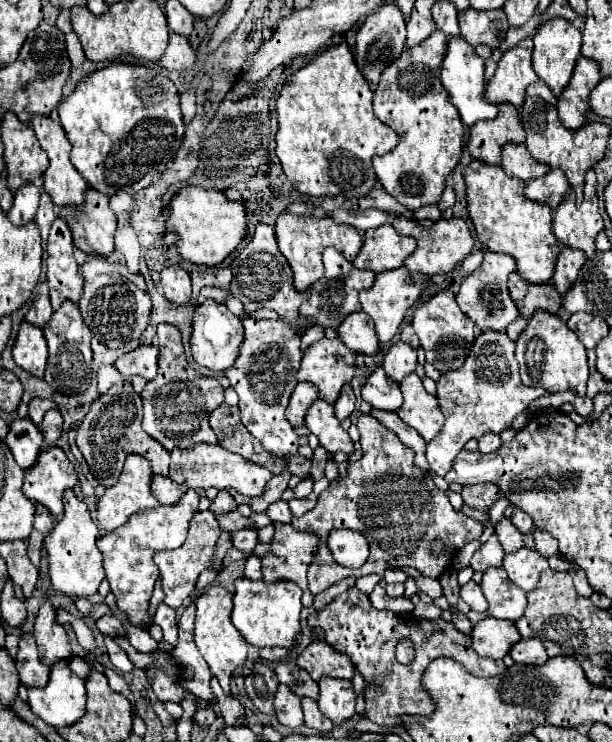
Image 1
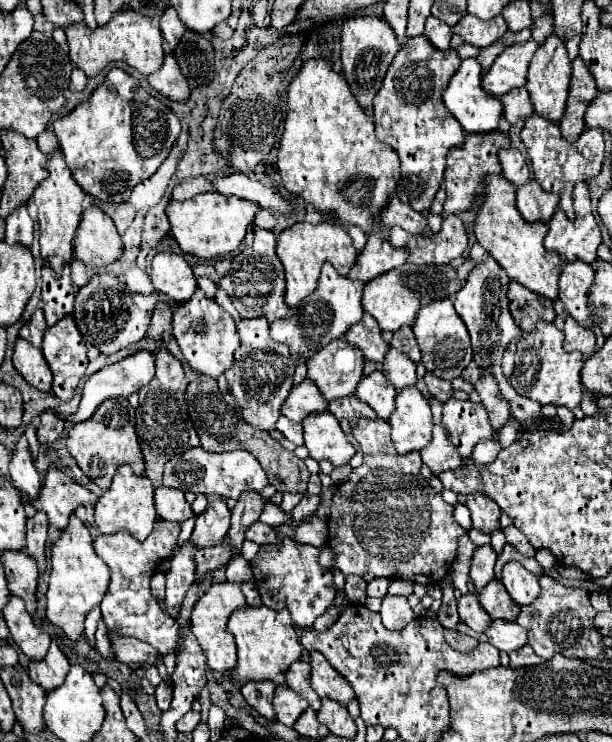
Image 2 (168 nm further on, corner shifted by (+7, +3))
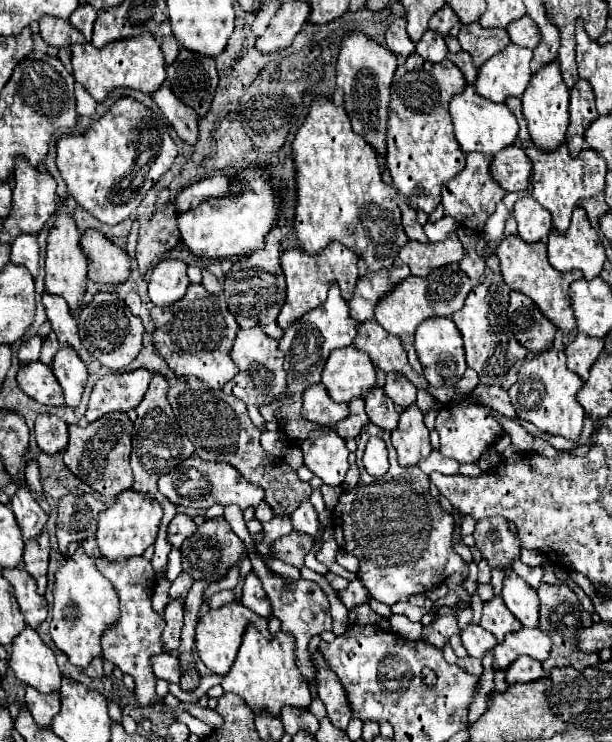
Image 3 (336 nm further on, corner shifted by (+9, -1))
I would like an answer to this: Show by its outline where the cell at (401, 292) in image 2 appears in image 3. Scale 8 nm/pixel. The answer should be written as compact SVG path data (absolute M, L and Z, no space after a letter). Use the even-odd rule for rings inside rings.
M459 263L435 269L425 279L421 279L421 277L407 277L385 299L381 299L381 303L377 305L375 321L385 331L389 331L391 335L397 335L397 337L413 335L417 325L423 323L425 319L429 319L429 317L451 317L455 311L459 311L463 307L463 303L465 303L465 299L467 299L471 289L473 289L473 283L461 271Z

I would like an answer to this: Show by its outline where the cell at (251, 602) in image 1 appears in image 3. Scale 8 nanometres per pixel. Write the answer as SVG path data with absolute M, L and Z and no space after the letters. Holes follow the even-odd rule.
M249 627L243 635L243 643L241 643L241 649L237 653L237 659L231 667L231 671L225 675L223 679L223 689L229 691L229 693L235 693L239 695L253 713L261 713L261 711L267 711L269 715L273 717L279 717L281 715L281 707L289 705L289 707L297 707L297 709L307 709L311 705L311 693L309 693L309 687L307 687L307 681L305 677L299 673L297 665L295 665L295 641L291 639L291 635L279 631L271 641L265 639L255 627Z

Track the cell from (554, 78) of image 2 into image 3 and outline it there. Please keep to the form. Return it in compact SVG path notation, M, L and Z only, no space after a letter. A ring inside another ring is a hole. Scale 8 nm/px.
M557 61L545 65L531 77L529 87L525 89L521 101L523 101L523 115L527 121L527 131L529 131L531 141L541 151L555 151L557 145L563 145L565 131L569 125L569 89L565 87L561 79Z

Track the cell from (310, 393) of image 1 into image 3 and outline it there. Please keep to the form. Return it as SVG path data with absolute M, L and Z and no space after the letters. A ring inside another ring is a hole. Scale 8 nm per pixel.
M321 383L309 387L309 391L303 393L305 419L333 427L337 421L343 421L347 415L349 415L349 405L333 403L333 399L329 399L329 393L325 391L325 387L321 387Z

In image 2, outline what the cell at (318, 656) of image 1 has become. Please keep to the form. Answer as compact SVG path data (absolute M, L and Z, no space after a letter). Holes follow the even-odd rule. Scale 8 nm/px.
M311 651L309 665L311 665L311 687L321 699L329 697L347 705L355 697L351 685L343 679L343 675L339 675L331 667L331 663L327 663L327 659L323 659L323 655Z

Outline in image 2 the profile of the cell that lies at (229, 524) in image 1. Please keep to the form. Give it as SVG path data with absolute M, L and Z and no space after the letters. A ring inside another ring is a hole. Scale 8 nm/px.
M255 521L251 527L247 527L245 539L255 541L257 545L265 545L265 543L275 543L277 541L277 533L273 531L273 527L269 527L269 525L261 523L261 521Z

